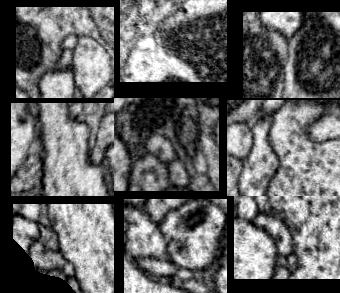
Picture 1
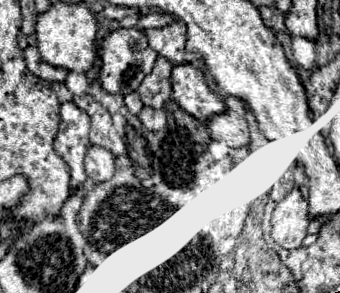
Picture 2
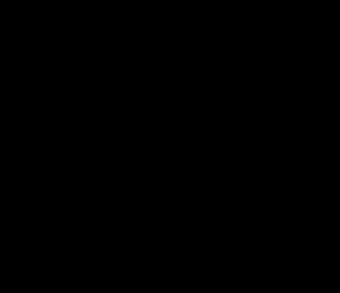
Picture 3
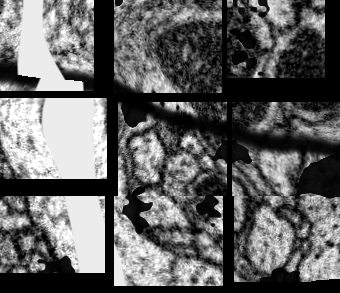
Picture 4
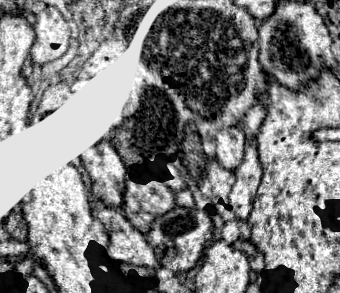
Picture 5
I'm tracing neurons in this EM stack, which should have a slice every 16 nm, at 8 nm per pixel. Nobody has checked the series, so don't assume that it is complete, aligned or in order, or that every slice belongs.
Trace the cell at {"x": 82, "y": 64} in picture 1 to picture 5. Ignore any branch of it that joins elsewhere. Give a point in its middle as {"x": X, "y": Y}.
{"x": 52, "y": 32}

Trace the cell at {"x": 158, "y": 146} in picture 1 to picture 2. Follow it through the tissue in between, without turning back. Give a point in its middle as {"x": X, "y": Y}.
{"x": 156, "y": 119}

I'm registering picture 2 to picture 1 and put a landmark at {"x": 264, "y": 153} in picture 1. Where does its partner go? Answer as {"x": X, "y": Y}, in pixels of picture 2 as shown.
{"x": 70, "y": 155}

